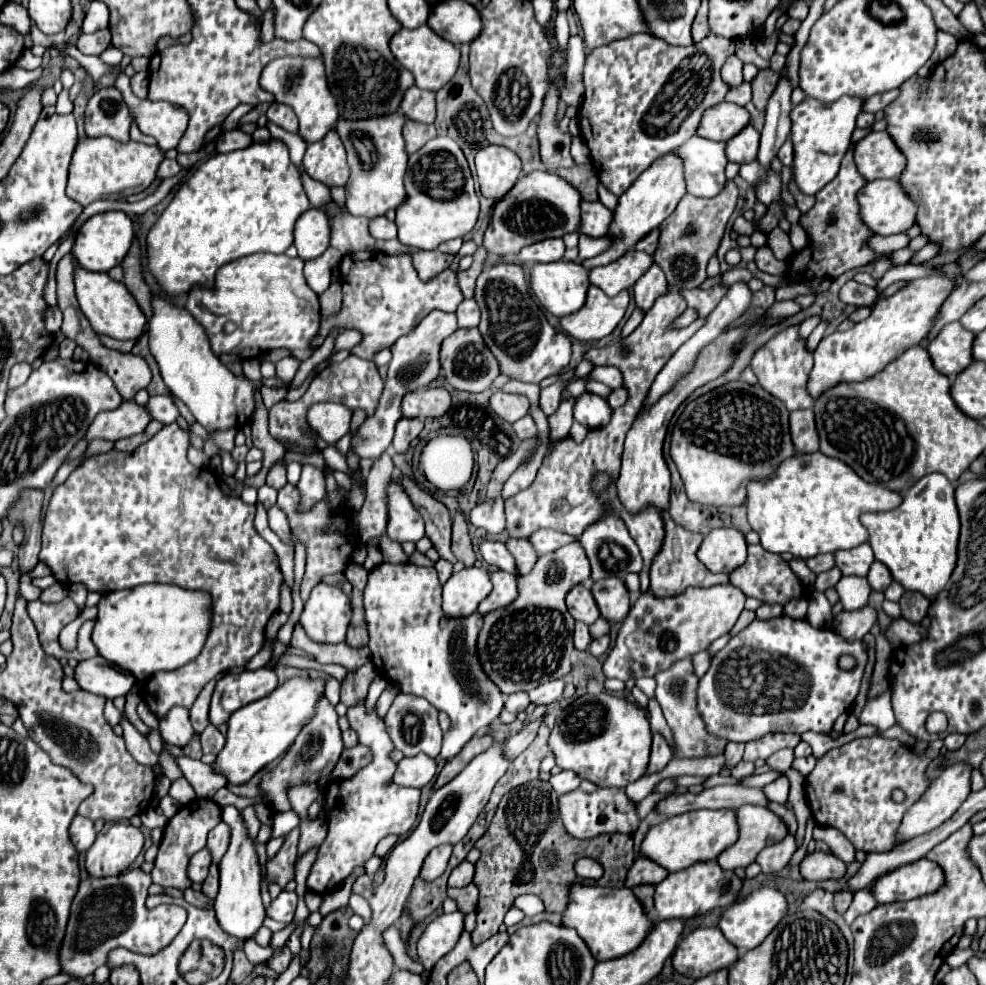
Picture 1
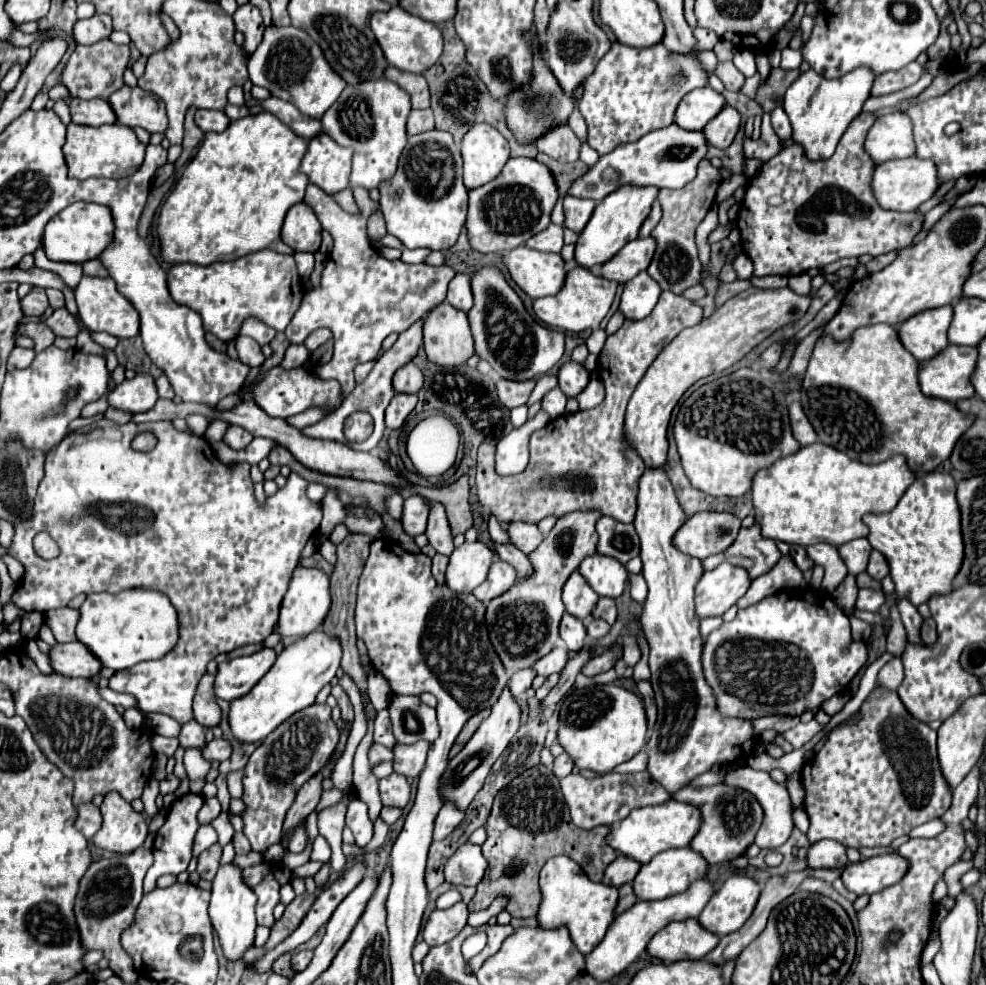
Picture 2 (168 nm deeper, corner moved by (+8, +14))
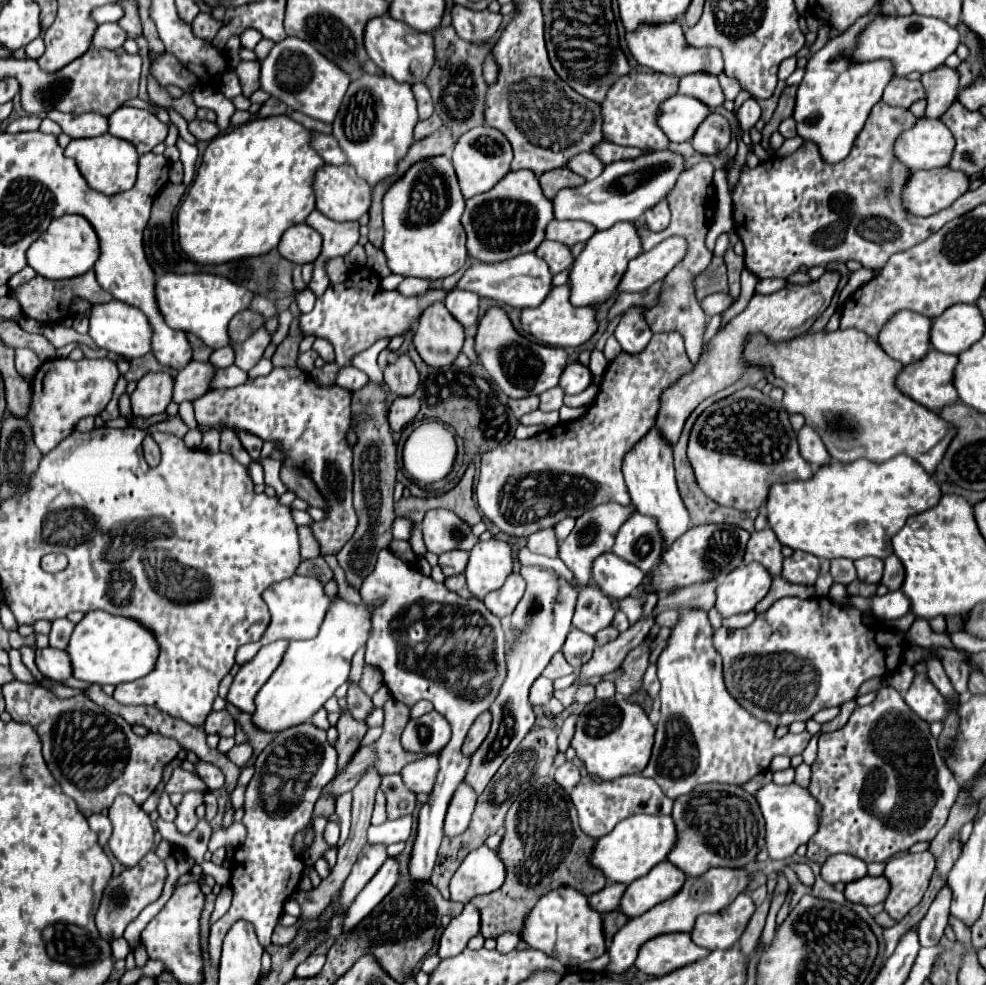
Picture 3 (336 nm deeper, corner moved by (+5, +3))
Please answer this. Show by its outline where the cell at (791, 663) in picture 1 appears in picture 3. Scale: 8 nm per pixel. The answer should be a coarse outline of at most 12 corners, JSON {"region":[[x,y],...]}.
{"region":[[784,597],[716,629],[728,693],[780,727],[898,667],[858,609]]}

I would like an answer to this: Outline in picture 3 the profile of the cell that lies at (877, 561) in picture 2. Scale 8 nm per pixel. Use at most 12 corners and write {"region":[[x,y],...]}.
{"region":[[896,555],[884,559],[882,585],[898,591],[904,581],[904,567]]}

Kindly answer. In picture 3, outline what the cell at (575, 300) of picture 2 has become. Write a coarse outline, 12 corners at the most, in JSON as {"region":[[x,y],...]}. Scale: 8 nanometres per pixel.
{"region":[[570,285],[522,309],[524,331],[578,347],[598,331],[596,307],[574,307]]}

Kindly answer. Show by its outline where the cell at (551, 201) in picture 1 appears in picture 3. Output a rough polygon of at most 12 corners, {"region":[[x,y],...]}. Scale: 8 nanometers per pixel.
{"region":[[528,169],[466,201],[468,253],[498,263],[544,241],[552,201]]}

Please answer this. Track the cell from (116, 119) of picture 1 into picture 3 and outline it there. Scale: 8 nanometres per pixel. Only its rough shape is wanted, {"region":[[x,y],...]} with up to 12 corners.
{"region":[[56,109],[47,117],[72,139],[98,137],[108,131],[108,119],[98,113],[70,115]]}

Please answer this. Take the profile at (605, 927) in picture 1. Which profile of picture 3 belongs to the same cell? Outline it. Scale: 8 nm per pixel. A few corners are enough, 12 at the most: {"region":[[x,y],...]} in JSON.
{"region":[[572,887],[536,903],[522,939],[566,967],[606,953],[602,913]]}

